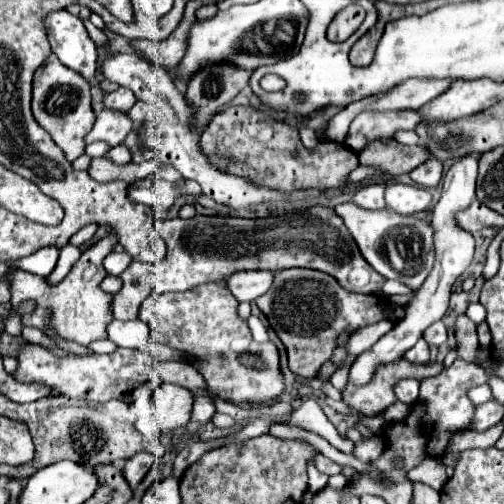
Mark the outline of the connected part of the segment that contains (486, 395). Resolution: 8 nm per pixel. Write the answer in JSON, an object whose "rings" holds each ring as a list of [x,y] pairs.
{"rings":[[[487,384],[475,386],[475,388],[469,388],[467,394],[473,396],[473,404],[483,404],[483,402],[487,402],[491,398],[491,388]]]}

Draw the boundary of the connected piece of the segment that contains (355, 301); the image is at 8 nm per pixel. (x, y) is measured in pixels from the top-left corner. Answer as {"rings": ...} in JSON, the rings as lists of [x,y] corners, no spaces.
{"rings":[[[307,268],[275,272],[273,286],[255,302],[285,344],[291,372],[303,378],[315,378],[319,374],[321,366],[331,360],[341,334],[385,320],[389,312],[389,304],[383,296],[345,292],[333,276]]]}

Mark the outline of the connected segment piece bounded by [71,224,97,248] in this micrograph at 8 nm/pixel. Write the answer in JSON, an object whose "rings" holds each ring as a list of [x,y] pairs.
{"rings":[[[89,224],[89,226],[81,228],[81,230],[71,238],[71,244],[77,246],[77,248],[81,248],[83,244],[87,244],[87,242],[95,236],[95,232],[97,232],[97,226],[95,226],[95,224]]]}

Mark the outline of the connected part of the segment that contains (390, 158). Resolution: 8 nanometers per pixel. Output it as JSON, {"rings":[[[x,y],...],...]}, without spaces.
{"rings":[[[375,140],[367,144],[359,152],[359,164],[361,166],[371,166],[381,174],[407,174],[419,164],[423,164],[429,158],[425,148],[417,146],[403,146],[395,140]]]}

